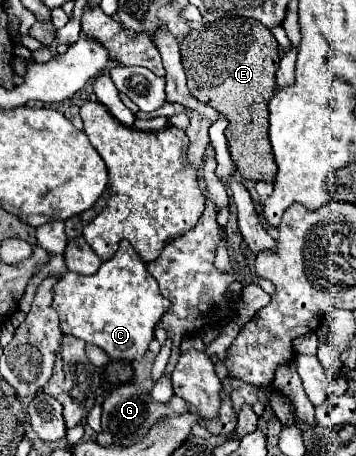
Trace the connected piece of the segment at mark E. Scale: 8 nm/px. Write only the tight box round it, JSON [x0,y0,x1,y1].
[180,19,280,181]

